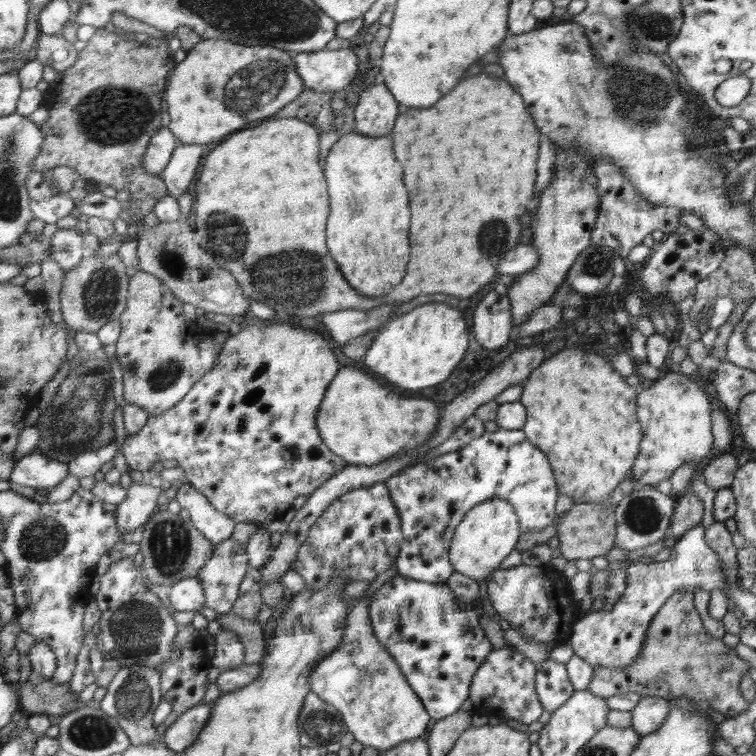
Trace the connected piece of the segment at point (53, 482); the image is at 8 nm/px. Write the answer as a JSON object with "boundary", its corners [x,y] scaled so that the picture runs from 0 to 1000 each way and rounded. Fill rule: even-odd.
{"boundary":[[[46,597],[24,610],[15,636],[48,647],[62,646],[70,652],[93,628],[90,611],[71,608]]]}

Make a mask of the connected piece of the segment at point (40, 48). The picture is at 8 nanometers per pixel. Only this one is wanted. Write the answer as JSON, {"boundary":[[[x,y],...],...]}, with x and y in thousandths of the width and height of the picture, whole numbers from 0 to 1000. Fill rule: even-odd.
{"boundary":[[[56,45],[50,49],[44,74],[53,78],[61,87],[70,89],[75,95],[85,97],[98,85],[103,67],[98,58],[82,45]]]}

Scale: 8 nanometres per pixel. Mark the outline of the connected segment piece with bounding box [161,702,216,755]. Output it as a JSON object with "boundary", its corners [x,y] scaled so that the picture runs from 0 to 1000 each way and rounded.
{"boundary":[[[266,929],[238,944],[230,956],[221,960],[218,970],[213,975],[221,989],[235,999],[245,996],[245,992],[261,979],[262,970],[280,947],[283,931],[286,929]]]}

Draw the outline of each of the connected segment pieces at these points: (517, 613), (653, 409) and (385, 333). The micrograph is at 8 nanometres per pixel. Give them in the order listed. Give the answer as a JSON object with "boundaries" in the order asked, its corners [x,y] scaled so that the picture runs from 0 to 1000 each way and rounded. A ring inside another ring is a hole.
{"boundaries":[[[[729,746],[704,749],[689,747],[661,753],[643,765],[652,807],[661,819],[675,824],[675,832],[685,833],[696,847],[725,854],[728,864],[733,857],[753,849],[759,828],[770,820],[770,802],[765,791],[754,788],[754,770],[746,767],[743,754]]],[[[878,492],[856,515],[844,521],[844,558],[852,569],[847,601],[839,610],[835,635],[844,640],[868,642],[885,634],[894,619],[909,611],[929,618],[927,608],[944,594],[943,542],[939,522],[925,507],[906,495]]],[[[571,399],[513,426],[484,466],[481,481],[532,513],[556,516],[587,505],[614,474],[616,460],[619,439],[608,410]]]]}

